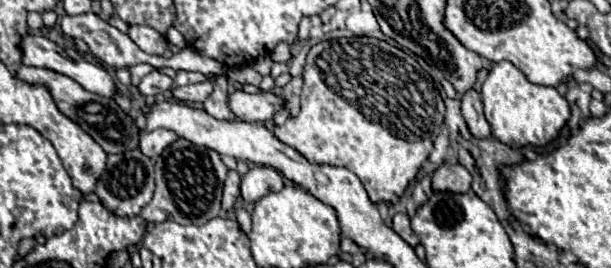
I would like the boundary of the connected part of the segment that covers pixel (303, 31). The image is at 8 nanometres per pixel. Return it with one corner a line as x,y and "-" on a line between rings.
317,16
304,17
299,23
298,27
298,41
306,41
310,35
310,25
312,23
320,23

